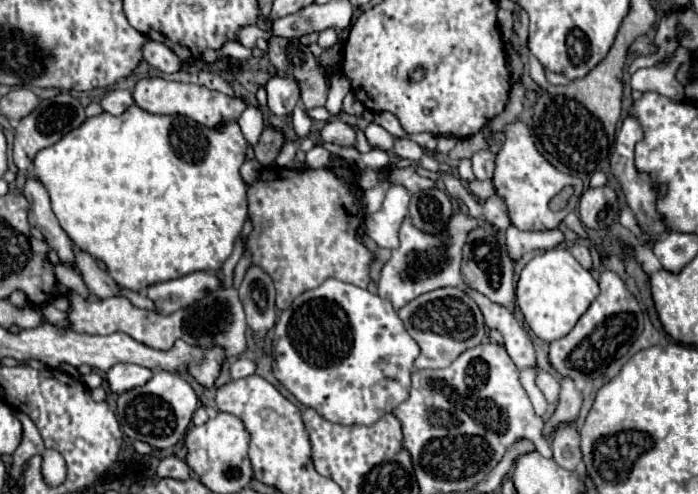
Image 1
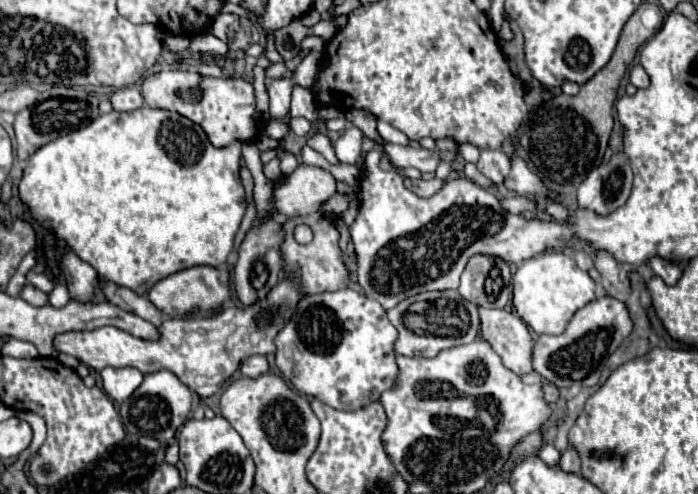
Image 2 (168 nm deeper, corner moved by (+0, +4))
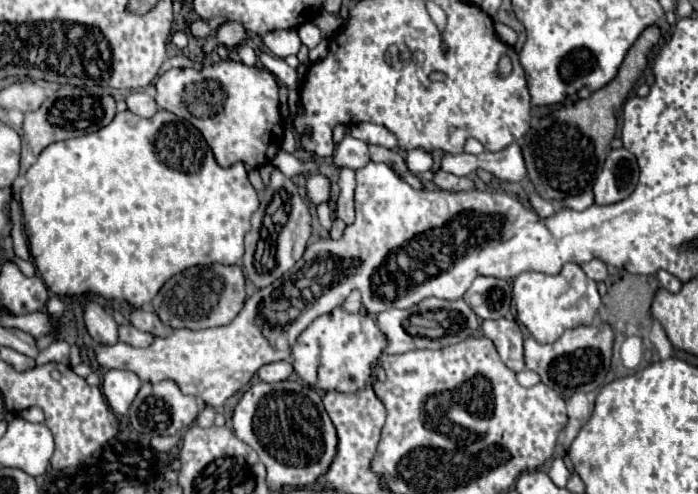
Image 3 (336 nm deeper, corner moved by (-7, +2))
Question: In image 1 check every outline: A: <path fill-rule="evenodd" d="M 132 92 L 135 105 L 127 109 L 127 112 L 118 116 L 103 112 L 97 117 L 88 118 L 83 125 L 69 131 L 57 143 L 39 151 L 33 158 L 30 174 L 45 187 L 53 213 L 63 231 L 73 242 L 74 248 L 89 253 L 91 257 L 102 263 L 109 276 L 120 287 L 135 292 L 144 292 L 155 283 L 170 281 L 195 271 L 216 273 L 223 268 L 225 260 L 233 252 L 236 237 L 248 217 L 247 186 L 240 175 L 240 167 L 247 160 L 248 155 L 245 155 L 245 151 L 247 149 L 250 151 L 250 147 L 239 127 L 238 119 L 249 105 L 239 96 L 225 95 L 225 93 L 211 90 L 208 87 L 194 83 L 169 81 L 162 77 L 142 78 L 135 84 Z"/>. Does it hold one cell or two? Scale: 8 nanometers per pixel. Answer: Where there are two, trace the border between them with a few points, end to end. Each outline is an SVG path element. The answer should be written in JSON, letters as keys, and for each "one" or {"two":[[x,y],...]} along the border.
{"A":{"two":[[135,104],[156,114],[181,114],[211,128],[227,121],[237,122]]}}

